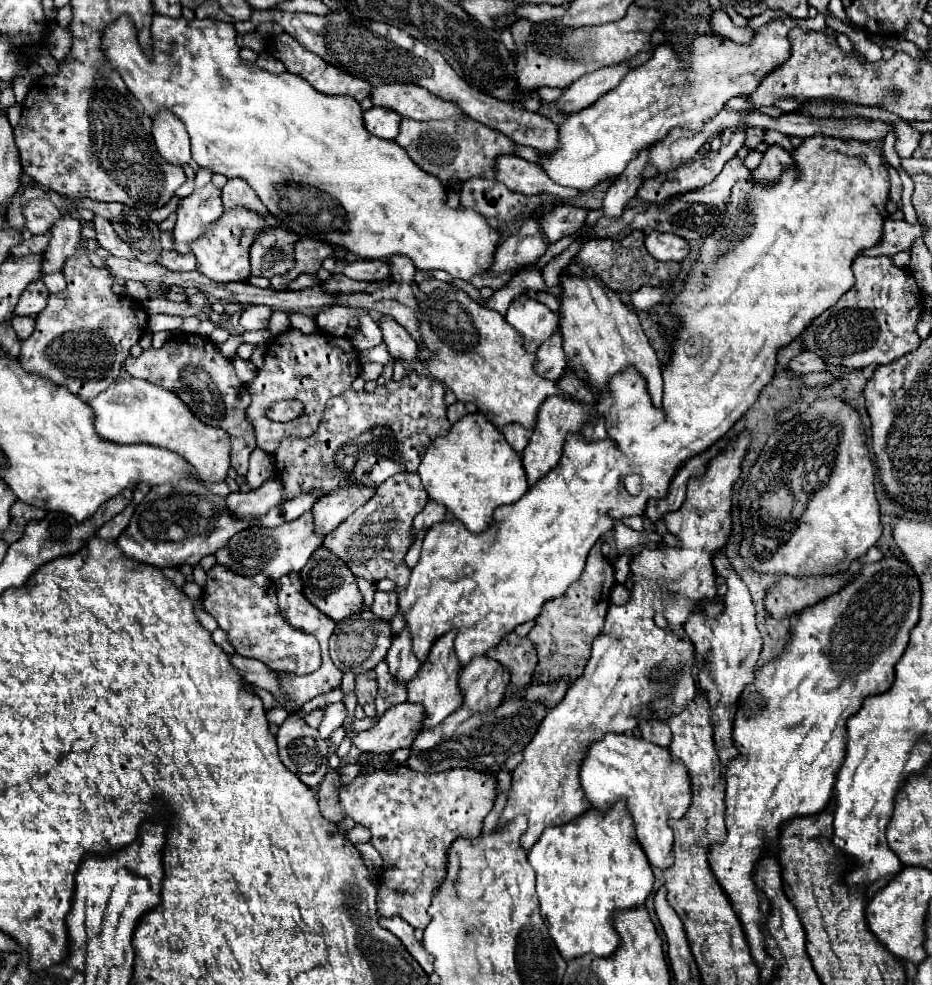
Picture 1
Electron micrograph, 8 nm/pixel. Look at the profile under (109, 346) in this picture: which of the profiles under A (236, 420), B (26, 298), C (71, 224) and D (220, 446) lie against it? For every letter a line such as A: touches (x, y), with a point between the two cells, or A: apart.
A: touches (124, 362)
B: touches (44, 306)
C: touches (72, 254)
D: touches (104, 389)

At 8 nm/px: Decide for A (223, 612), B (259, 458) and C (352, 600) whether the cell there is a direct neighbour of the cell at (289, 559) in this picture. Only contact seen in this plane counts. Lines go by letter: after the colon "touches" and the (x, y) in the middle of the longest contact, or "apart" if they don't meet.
A: touches (246, 575)
B: apart
C: touches (310, 556)

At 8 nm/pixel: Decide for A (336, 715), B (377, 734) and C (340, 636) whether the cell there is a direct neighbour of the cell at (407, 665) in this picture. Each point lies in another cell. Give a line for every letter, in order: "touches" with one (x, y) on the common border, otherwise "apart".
A: apart
B: apart
C: touches (389, 647)

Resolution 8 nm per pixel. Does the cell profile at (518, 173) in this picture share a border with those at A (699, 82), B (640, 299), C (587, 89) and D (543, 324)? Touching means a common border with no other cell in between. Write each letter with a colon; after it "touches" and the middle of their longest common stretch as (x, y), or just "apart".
A: touches (555, 180)
B: apart
C: apart
D: apart

